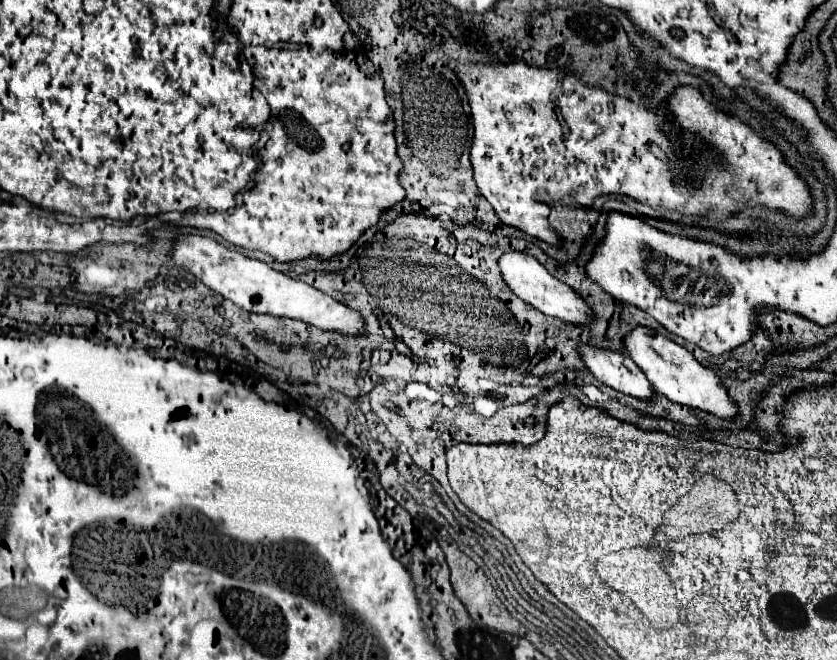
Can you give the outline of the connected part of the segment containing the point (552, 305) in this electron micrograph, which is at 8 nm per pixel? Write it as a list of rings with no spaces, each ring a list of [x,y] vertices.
[[[509,251],[499,259],[499,269],[503,273],[505,283],[509,283],[509,289],[517,297],[521,297],[525,303],[529,303],[537,311],[541,311],[543,315],[561,319],[563,323],[577,325],[577,327],[587,325],[589,317],[593,317],[591,307],[585,303],[585,299],[579,293],[575,293],[567,283],[555,279],[535,257],[519,253],[519,251]]]

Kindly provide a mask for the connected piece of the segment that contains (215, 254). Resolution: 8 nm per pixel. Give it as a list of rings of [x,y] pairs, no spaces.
[[[183,235],[175,241],[171,257],[177,265],[191,271],[197,279],[201,279],[207,287],[223,295],[225,299],[233,301],[235,305],[243,307],[251,313],[269,313],[277,317],[289,317],[299,319],[303,323],[315,325],[321,331],[337,331],[341,335],[365,335],[365,321],[361,319],[359,311],[335,301],[333,297],[317,291],[315,287],[287,277],[269,265],[249,259],[237,249],[227,249],[225,245],[219,245],[215,239],[199,237],[199,235]]]

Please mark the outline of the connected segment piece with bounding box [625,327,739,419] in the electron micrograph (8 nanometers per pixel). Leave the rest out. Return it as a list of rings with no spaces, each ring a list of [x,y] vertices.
[[[637,327],[625,337],[625,351],[637,363],[637,367],[645,373],[645,377],[655,387],[655,391],[665,395],[669,401],[695,407],[719,419],[733,419],[739,413],[739,407],[729,397],[729,391],[723,385],[723,379],[715,371],[703,367],[685,347],[677,345],[675,341],[663,335],[649,333],[645,327]]]

